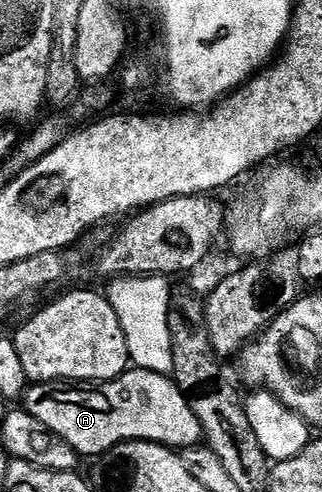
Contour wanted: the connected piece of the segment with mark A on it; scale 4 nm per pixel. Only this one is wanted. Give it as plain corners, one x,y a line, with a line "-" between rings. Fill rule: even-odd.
134,367
112,381
32,384
25,394
25,408
33,419
41,419
49,431
61,435
61,439
65,439
83,459
102,458
110,449
126,441
150,441
152,445
166,445
174,451
191,449
203,441
201,423
174,380
166,373

